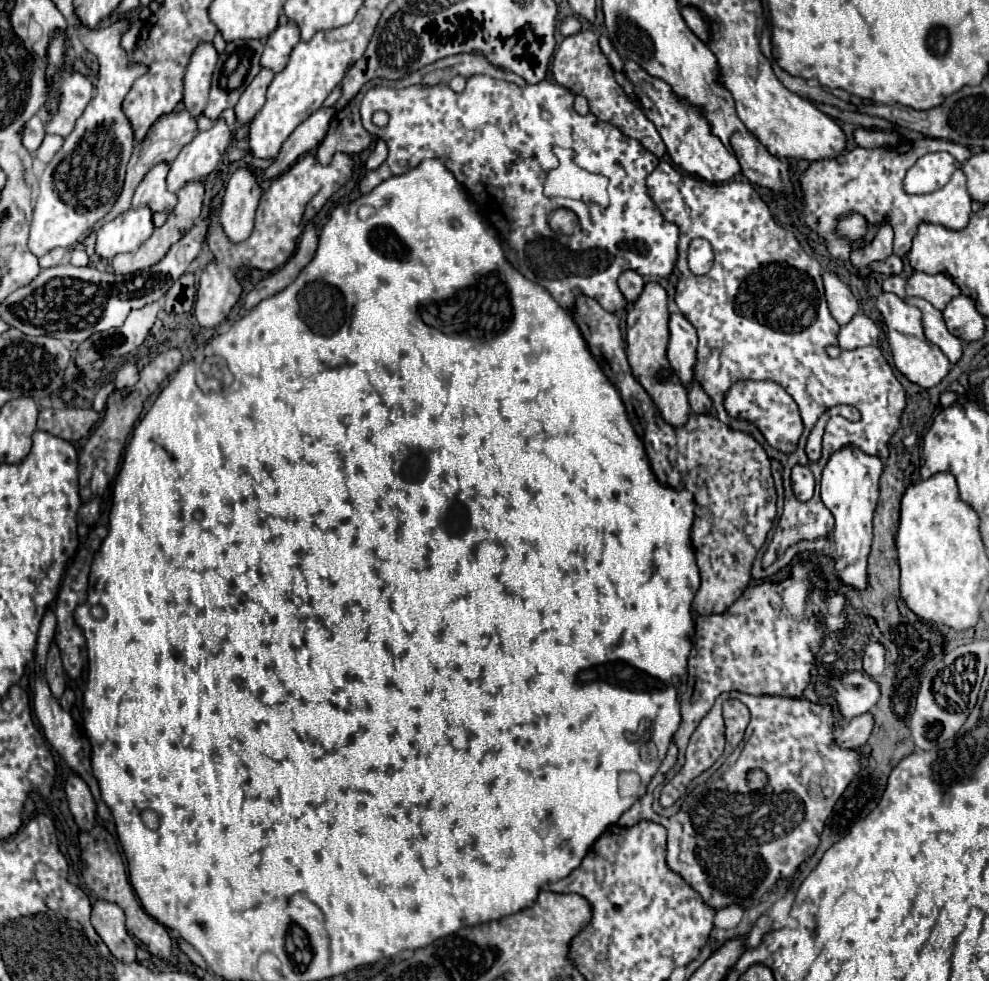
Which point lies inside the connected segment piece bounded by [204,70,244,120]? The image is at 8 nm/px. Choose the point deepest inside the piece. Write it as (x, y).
(221, 98)

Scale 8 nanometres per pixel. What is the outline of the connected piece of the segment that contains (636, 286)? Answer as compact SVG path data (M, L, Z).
M626 270L618 278L618 288L628 302L634 302L644 288L644 280L640 274L634 274L634 270Z

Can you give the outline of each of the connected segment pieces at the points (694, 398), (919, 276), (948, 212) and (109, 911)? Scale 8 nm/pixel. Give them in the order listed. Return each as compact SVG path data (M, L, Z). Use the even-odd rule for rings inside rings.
M694 382L694 386L690 388L688 400L690 400L690 408L692 408L694 414L708 414L710 408L712 408L708 394L698 386L698 382Z
M914 272L908 278L906 286L908 296L918 296L928 300L934 308L944 310L946 304L960 296L960 288L944 274L924 274L924 272Z
M920 138L920 140L912 140L910 144L904 144L908 146L908 150L890 150L890 148L874 148L874 150L866 150L866 148L854 148L850 150L848 154L842 154L834 160L822 160L822 162L812 162L808 166L808 170L800 176L800 188L802 188L802 210L800 212L790 212L790 216L798 218L808 230L816 232L820 238L824 238L824 244L826 244L826 250L832 258L836 260L848 260L852 251L861 248L860 244L851 244L842 236L838 236L835 233L836 222L838 216L842 214L848 214L848 212L858 212L862 214L866 220L868 220L868 230L866 236L860 241L864 242L864 245L868 245L876 235L878 226L888 222L894 230L894 254L904 258L908 252L910 252L910 244L912 244L912 238L916 236L916 230L922 222L928 222L928 224L940 224L948 230L962 230L968 220L970 220L970 214L972 214L972 198L968 196L966 192L966 176L962 174L962 170L956 170L954 176L950 178L950 182L938 190L938 192L932 192L932 194L926 194L926 196L908 196L904 190L902 190L902 180L904 180L904 174L908 172L908 168L912 168L912 164L922 158L924 154L930 154L930 152L950 152L956 160L966 160L970 158L970 150L962 144L956 144L956 142L946 142L946 140L936 140L936 138Z
M98 900L92 908L92 926L116 960L126 964L136 960L136 942L124 928L124 912L118 904Z

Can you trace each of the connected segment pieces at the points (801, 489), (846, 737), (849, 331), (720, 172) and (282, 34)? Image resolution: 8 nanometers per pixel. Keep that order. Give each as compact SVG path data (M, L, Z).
M796 464L792 468L792 490L794 490L796 498L802 500L802 502L812 498L812 494L814 494L814 476L812 476L808 466Z
M870 712L858 716L858 718L852 718L844 728L842 732L836 736L836 742L840 748L846 748L846 750L856 750L860 748L862 744L866 744L870 732L872 732L872 726L874 726L874 718Z
M856 314L846 326L840 328L840 348L854 350L862 346L876 346L880 330L878 326L864 314Z
M626 62L624 74L628 76L628 80L634 86L634 92L640 100L640 106L646 114L646 118L656 126L656 130L660 132L668 156L672 158L672 162L680 168L684 168L686 172L706 180L706 182L728 182L732 180L738 172L740 172L740 164L736 160L734 154L730 154L724 144L720 142L720 138L716 138L710 130L710 122L704 118L704 114L700 112L700 108L692 106L688 100L680 98L674 94L674 90L660 78L650 76L644 68L640 68L636 62Z
M282 22L266 40L264 54L260 58L260 66L272 70L274 74L282 72L286 68L286 62L290 58L292 48L300 42L298 38L298 26L294 22Z

